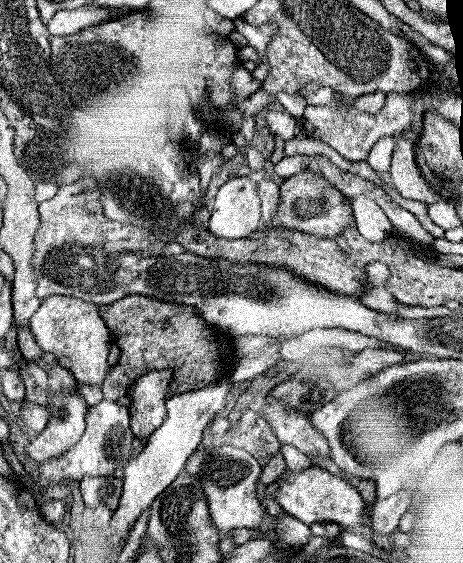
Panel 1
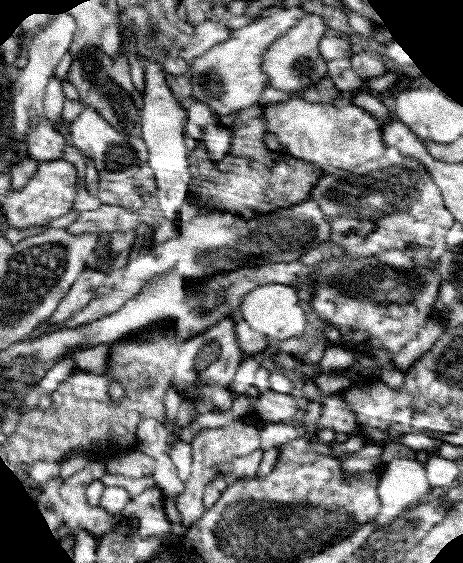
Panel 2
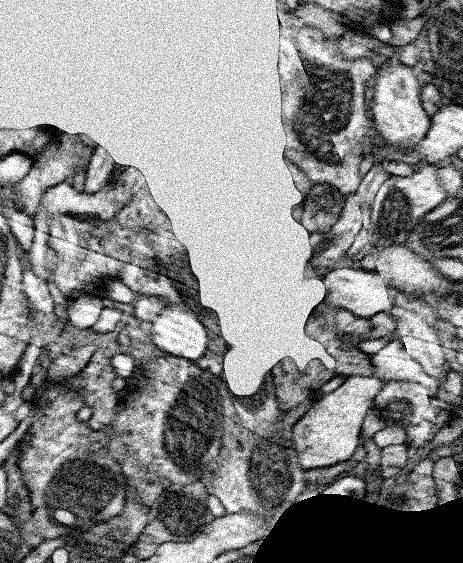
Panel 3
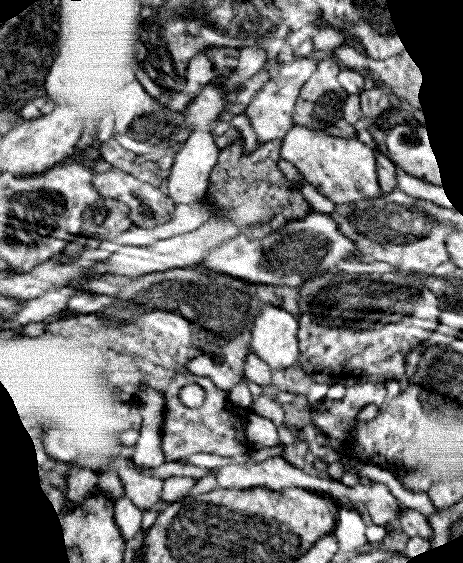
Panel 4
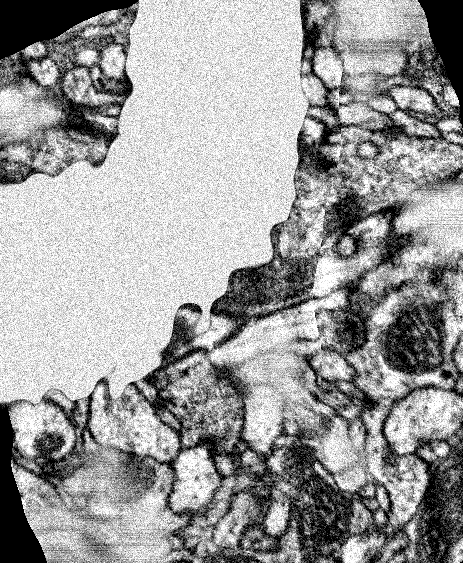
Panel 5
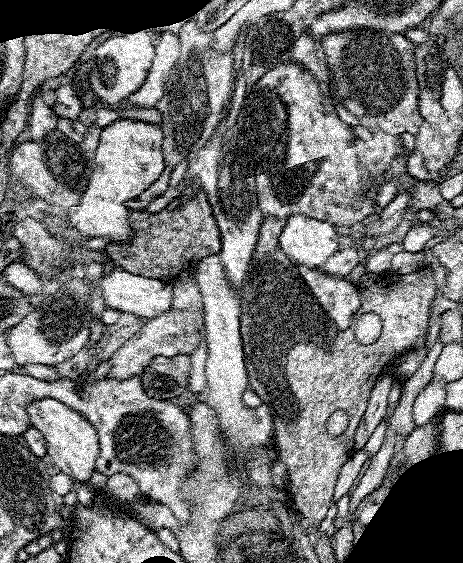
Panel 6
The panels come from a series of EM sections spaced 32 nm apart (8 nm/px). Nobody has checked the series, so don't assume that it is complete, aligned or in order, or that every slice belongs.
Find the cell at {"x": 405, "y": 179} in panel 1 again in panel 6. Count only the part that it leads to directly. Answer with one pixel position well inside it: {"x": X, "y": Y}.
{"x": 451, "y": 364}

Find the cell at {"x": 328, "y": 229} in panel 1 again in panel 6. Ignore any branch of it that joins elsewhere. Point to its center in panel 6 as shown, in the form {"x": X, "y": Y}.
{"x": 338, "y": 298}

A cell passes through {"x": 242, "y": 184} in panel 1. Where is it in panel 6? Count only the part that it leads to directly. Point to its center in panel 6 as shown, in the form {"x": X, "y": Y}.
{"x": 309, "y": 242}

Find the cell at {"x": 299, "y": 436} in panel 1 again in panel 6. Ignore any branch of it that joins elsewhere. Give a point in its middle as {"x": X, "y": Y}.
{"x": 174, "y": 333}

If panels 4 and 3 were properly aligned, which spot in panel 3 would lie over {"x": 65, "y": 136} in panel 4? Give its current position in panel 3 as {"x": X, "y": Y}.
{"x": 398, "y": 127}

